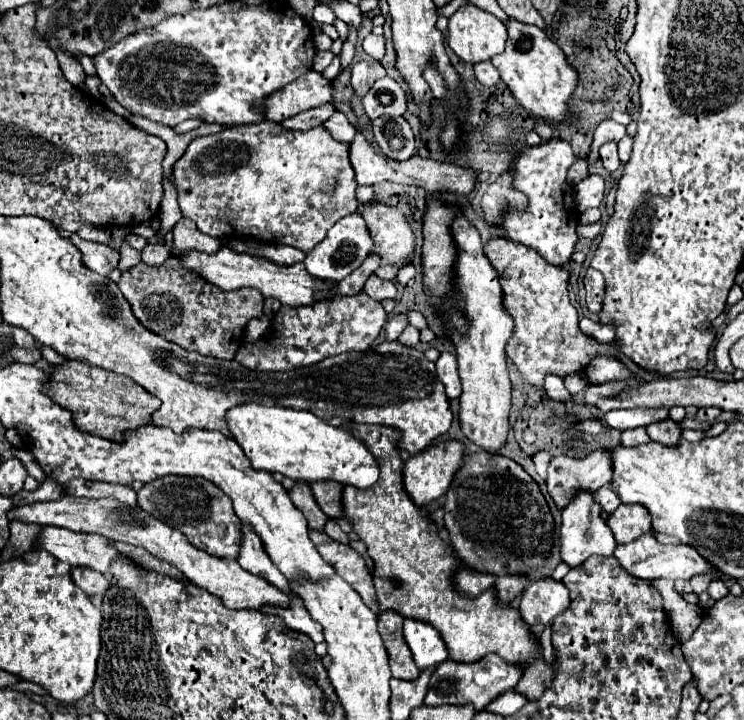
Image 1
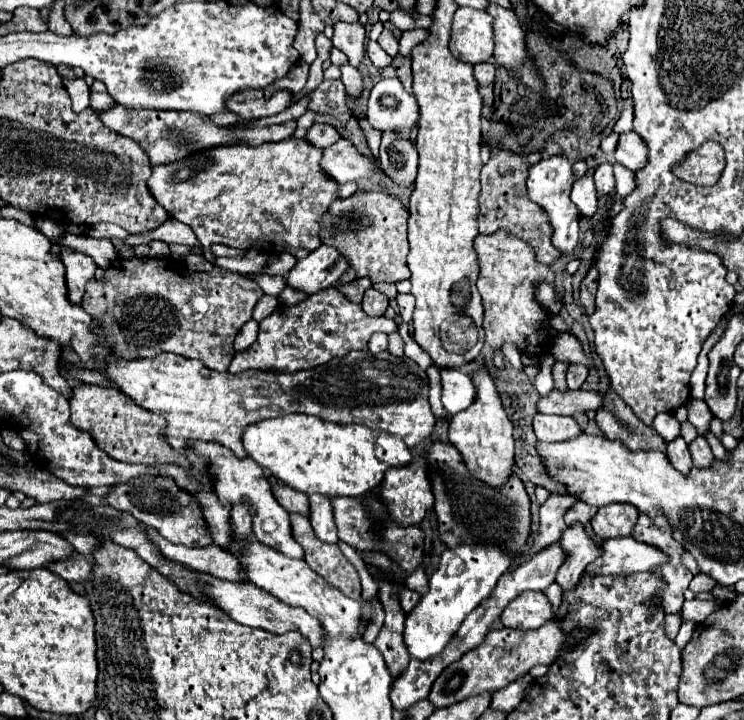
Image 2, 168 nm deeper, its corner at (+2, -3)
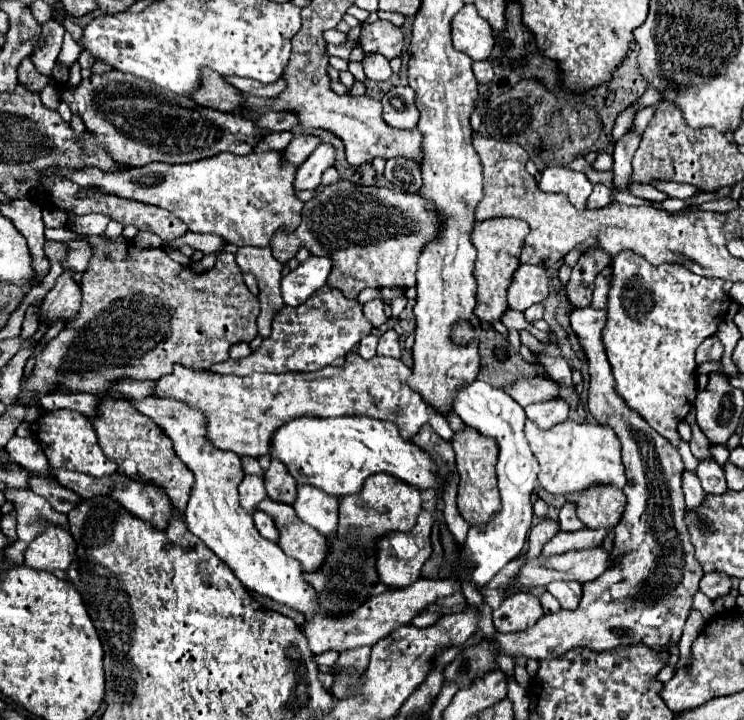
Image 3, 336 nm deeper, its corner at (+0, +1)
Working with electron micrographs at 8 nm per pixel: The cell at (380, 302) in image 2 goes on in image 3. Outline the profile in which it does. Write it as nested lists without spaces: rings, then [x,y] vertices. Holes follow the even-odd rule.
[[[372,300],[372,302],[364,304],[364,316],[370,320],[370,324],[374,328],[380,328],[382,324],[388,322],[388,318],[384,314],[384,304],[380,300]]]

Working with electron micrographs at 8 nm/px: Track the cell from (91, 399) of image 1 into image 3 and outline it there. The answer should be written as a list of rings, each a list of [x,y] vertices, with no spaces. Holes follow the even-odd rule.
[[[102,398],[98,406],[98,416],[92,418],[92,426],[98,434],[98,444],[104,450],[104,454],[114,460],[118,466],[124,460],[134,460],[136,462],[136,472],[138,478],[146,484],[154,484],[162,488],[162,492],[170,498],[172,506],[184,514],[190,490],[194,486],[194,474],[186,470],[186,464],[174,454],[172,442],[150,422],[150,418],[138,414],[126,400],[112,400],[112,398]]]

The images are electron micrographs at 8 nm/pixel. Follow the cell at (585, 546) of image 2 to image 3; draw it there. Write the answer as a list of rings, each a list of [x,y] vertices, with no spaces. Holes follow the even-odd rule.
[[[550,582],[548,592],[560,602],[564,610],[576,610],[582,596],[582,584],[578,582]]]

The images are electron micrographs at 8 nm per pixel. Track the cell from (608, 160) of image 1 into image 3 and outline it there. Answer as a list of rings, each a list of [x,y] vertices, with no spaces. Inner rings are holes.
[[[596,184],[594,190],[592,190],[592,194],[590,194],[590,198],[588,198],[588,202],[586,202],[586,206],[588,208],[604,208],[610,202],[612,202],[610,190],[606,186],[602,186],[602,184]]]

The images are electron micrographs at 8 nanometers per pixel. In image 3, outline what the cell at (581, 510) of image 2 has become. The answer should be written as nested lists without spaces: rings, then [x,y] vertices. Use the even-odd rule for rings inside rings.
[[[566,502],[564,508],[560,510],[558,524],[560,524],[560,530],[568,530],[568,532],[574,532],[574,530],[582,530],[584,528],[584,524],[578,520],[576,510],[574,510],[574,506],[570,506],[570,502]]]

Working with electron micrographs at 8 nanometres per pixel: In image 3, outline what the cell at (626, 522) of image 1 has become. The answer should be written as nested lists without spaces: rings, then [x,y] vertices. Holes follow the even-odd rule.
[[[592,484],[582,492],[566,494],[566,498],[576,506],[578,518],[588,528],[598,526],[614,528],[618,524],[618,518],[622,518],[622,510],[626,506],[626,496],[616,486]]]

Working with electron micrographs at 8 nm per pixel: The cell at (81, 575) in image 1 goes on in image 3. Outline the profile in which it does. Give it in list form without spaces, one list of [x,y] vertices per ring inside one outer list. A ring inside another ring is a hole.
[[[46,526],[26,548],[24,566],[34,570],[52,572],[54,568],[66,570],[66,566],[74,560],[74,540],[70,532],[62,526]]]

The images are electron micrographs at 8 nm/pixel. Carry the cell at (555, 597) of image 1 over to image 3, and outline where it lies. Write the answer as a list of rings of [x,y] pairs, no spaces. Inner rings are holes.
[[[514,592],[502,600],[502,604],[492,612],[492,622],[496,632],[520,632],[534,626],[542,616],[540,600],[526,592]]]

